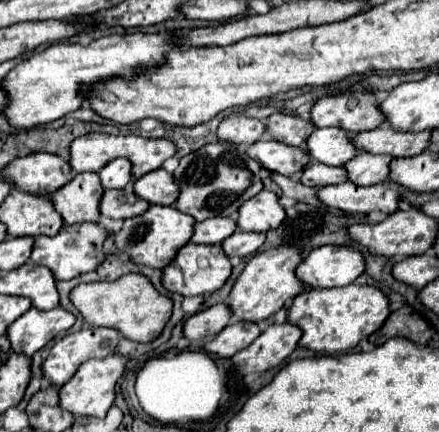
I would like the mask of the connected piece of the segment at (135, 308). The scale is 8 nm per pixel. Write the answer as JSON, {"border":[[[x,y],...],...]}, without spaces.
{"border":[[[138,273],[124,275],[116,281],[98,281],[98,283],[80,283],[70,293],[72,305],[84,317],[84,323],[90,327],[112,327],[124,339],[146,343],[156,339],[166,321],[172,315],[172,301],[158,293],[152,283]]]}

